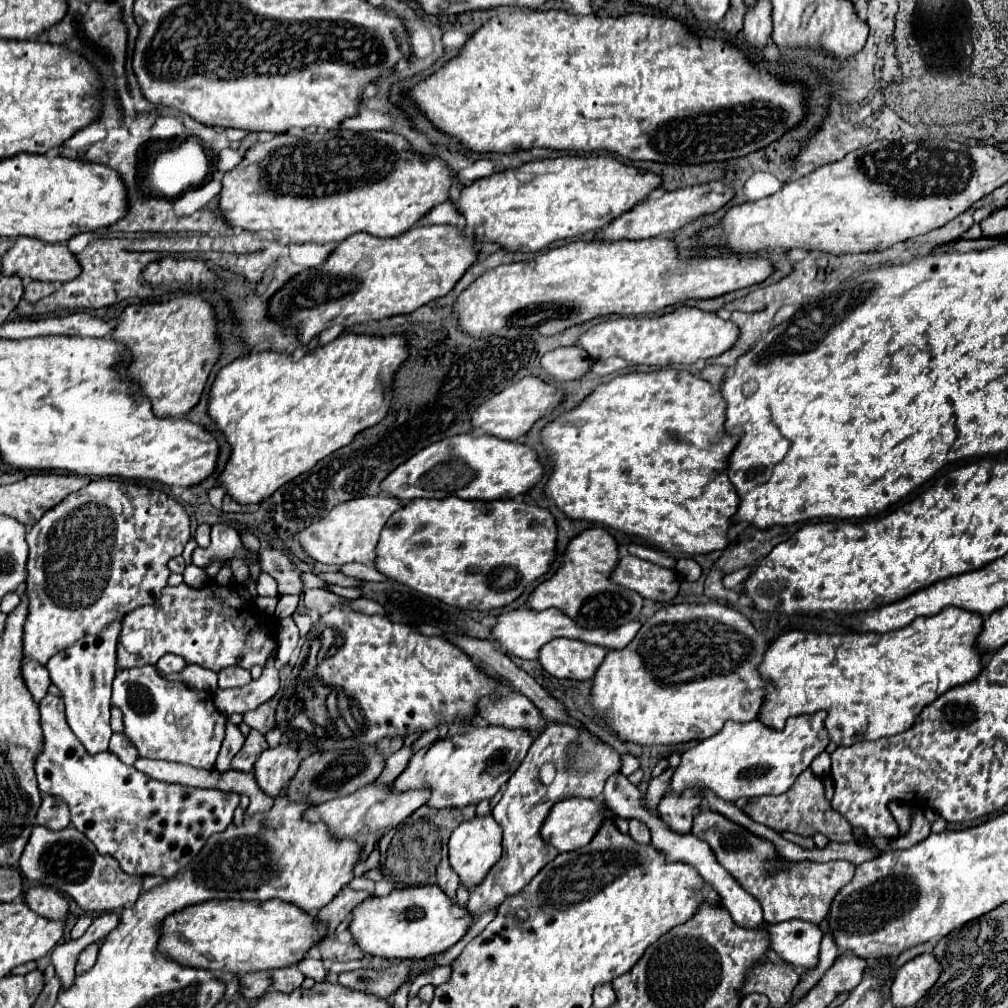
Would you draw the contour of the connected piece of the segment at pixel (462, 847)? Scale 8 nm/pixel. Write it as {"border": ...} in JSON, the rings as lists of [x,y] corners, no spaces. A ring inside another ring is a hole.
{"border":[[[493,816],[485,818],[473,818],[469,822],[461,822],[451,838],[449,838],[449,862],[457,876],[461,878],[461,884],[471,892],[471,888],[477,888],[485,878],[491,866],[499,862],[503,848],[501,848],[501,826],[493,820]]]}

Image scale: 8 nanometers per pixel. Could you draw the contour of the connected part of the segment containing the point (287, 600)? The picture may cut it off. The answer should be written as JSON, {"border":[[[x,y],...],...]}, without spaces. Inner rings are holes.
{"border":[[[279,596],[279,618],[287,618],[295,612],[299,596]]]}

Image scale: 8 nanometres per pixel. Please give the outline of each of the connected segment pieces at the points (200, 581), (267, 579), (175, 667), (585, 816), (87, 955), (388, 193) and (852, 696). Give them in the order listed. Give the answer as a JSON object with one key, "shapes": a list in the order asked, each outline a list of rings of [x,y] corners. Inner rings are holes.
{"shapes":[[[[187,566],[185,572],[183,572],[183,578],[185,578],[185,584],[191,586],[191,588],[203,588],[203,584],[207,582],[207,572],[203,568],[197,568],[197,566]]],[[[265,572],[259,574],[257,594],[259,594],[259,596],[279,596],[279,592],[275,590],[275,580],[273,580],[271,576],[267,576]]],[[[167,654],[167,656],[161,656],[155,666],[157,666],[163,674],[171,674],[171,672],[181,672],[181,670],[187,666],[187,662],[185,662],[183,658],[175,656],[175,654]]],[[[565,798],[551,808],[541,838],[559,852],[577,850],[591,842],[601,820],[601,798]]],[[[91,944],[89,948],[85,948],[79,956],[79,962],[77,962],[77,974],[85,974],[87,970],[93,968],[97,960],[97,944]]],[[[317,130],[309,136],[297,138],[297,136],[285,136],[279,134],[269,142],[255,142],[243,156],[241,164],[235,166],[233,170],[229,170],[223,176],[223,188],[219,194],[219,210],[225,218],[225,222],[233,228],[243,228],[247,232],[271,232],[273,238],[277,238],[279,242],[291,242],[291,244],[305,244],[305,242],[315,242],[315,244],[327,244],[327,242],[341,242],[347,236],[355,234],[355,232],[369,232],[373,236],[381,236],[381,238],[391,238],[391,236],[399,236],[405,230],[409,230],[427,210],[431,210],[433,206],[445,202],[449,198],[449,186],[451,186],[451,178],[453,174],[449,172],[449,168],[445,166],[443,160],[439,158],[423,158],[421,154],[415,154],[413,158],[413,150],[409,146],[409,142],[393,132],[379,132],[379,130],[371,130],[371,132],[353,132],[353,130]]],[[[949,606],[945,610],[941,610],[939,614],[931,616],[931,618],[915,618],[909,626],[897,630],[897,632],[885,632],[885,634],[879,634],[879,632],[865,632],[865,634],[837,634],[837,636],[829,636],[829,634],[815,634],[815,632],[803,632],[803,630],[791,630],[791,632],[785,632],[781,634],[775,642],[771,642],[767,646],[767,652],[759,664],[759,676],[761,680],[765,682],[765,696],[763,696],[763,704],[761,704],[761,710],[759,710],[759,720],[765,724],[765,726],[771,726],[775,730],[781,730],[785,726],[785,720],[789,716],[801,716],[801,714],[815,714],[819,710],[825,710],[827,712],[827,720],[825,720],[825,728],[829,732],[829,738],[839,744],[839,746],[851,746],[855,742],[861,742],[861,740],[877,740],[881,736],[893,736],[893,734],[899,734],[907,728],[911,728],[911,724],[915,722],[917,714],[923,710],[923,706],[931,704],[939,694],[947,692],[949,688],[953,688],[955,684],[965,684],[969,680],[973,680],[979,670],[981,670],[981,654],[975,650],[975,638],[977,634],[981,632],[981,626],[983,626],[983,618],[979,614],[973,614],[973,612],[967,612],[967,610],[961,610],[961,608],[955,608],[955,606]]]]}

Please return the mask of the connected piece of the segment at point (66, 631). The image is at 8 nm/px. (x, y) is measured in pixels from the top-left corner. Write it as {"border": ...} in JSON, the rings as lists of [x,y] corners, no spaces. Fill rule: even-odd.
{"border":[[[93,480],[61,500],[27,534],[29,614],[23,628],[25,660],[47,664],[55,652],[75,644],[85,634],[101,632],[111,620],[121,620],[139,606],[155,604],[171,574],[167,562],[183,552],[190,537],[190,520],[185,508],[167,494],[135,482]]]}

